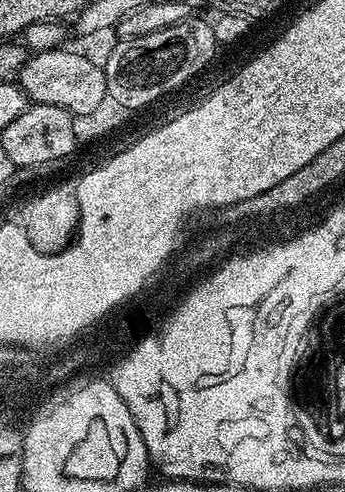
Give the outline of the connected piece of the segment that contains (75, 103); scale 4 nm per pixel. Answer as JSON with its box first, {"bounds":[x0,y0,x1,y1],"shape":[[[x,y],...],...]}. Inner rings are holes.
{"bounds":[17,46,108,116],"shape":[[[60,46],[32,53],[18,70],[17,84],[32,103],[55,104],[74,116],[90,115],[108,97],[104,67],[79,52],[65,49]]]}

